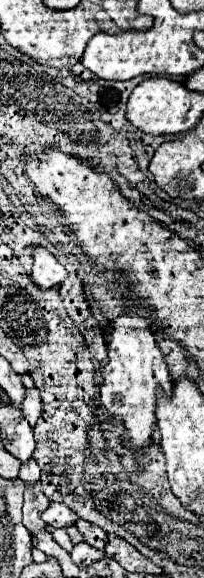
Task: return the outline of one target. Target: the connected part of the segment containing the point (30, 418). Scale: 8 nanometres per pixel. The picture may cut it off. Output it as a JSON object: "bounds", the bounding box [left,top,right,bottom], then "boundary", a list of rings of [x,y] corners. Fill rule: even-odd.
{"bounds":[21,388,41,426],"boundary":[[[35,388],[27,390],[27,394],[23,398],[23,404],[21,404],[21,412],[27,418],[27,422],[31,426],[35,426],[39,414],[41,414],[41,398],[39,398],[39,392]]]}

